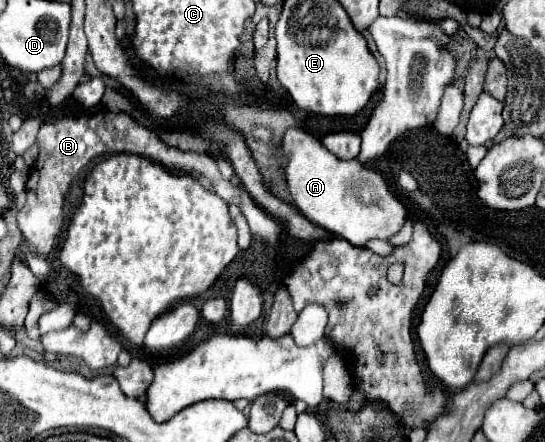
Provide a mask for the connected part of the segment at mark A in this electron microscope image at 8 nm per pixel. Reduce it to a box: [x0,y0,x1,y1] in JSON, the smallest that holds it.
[281,129,407,247]

